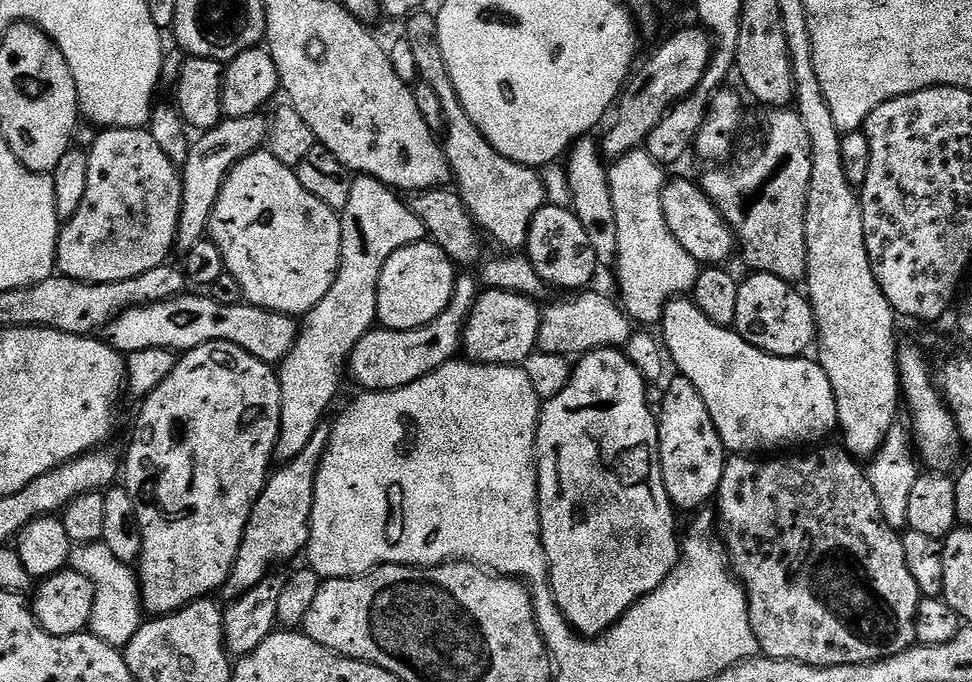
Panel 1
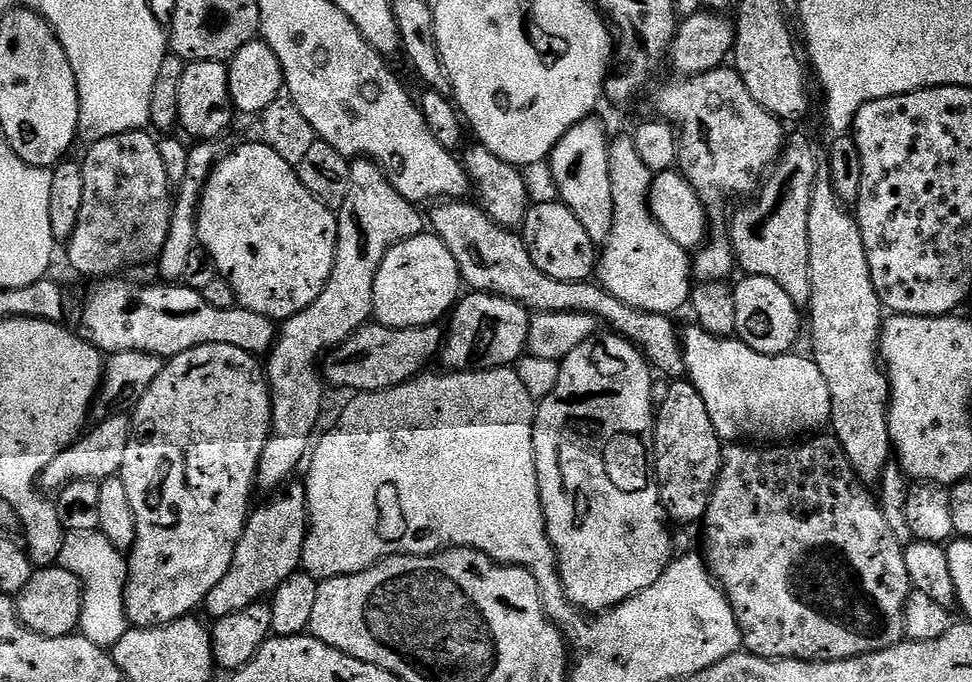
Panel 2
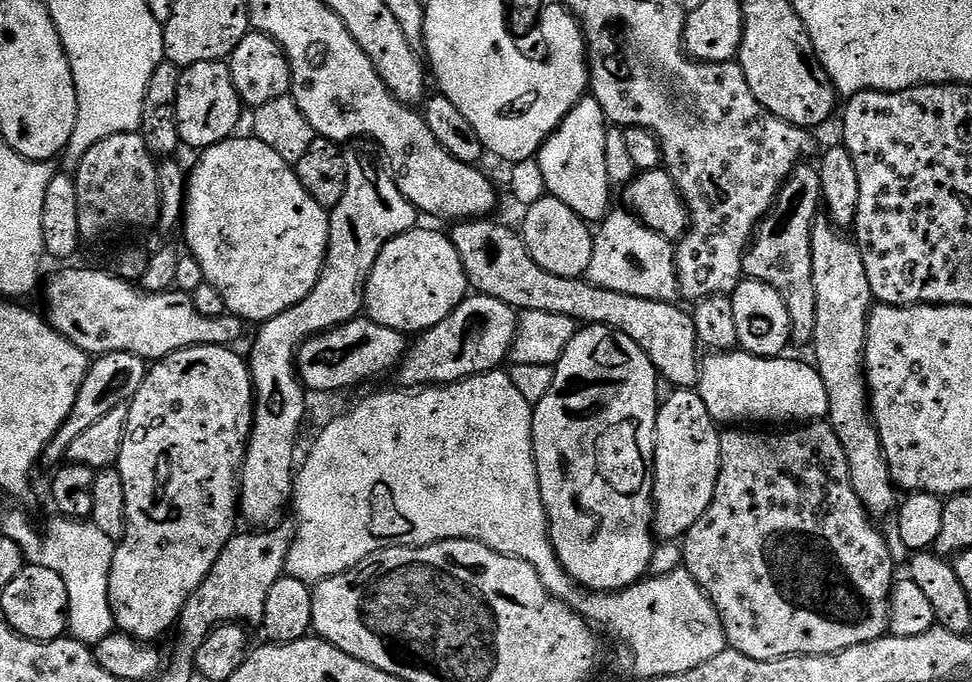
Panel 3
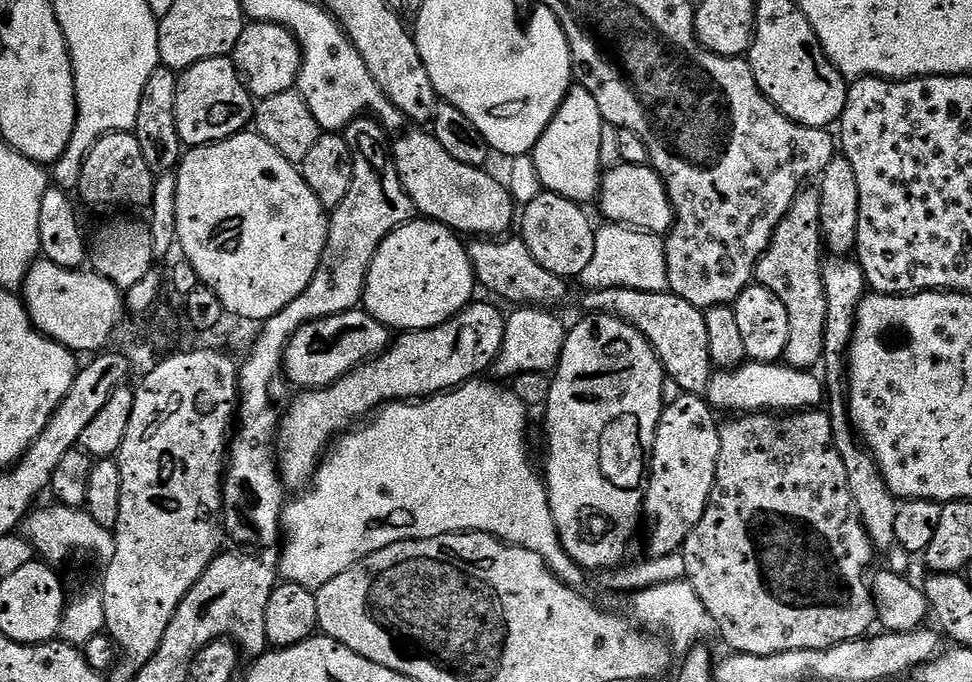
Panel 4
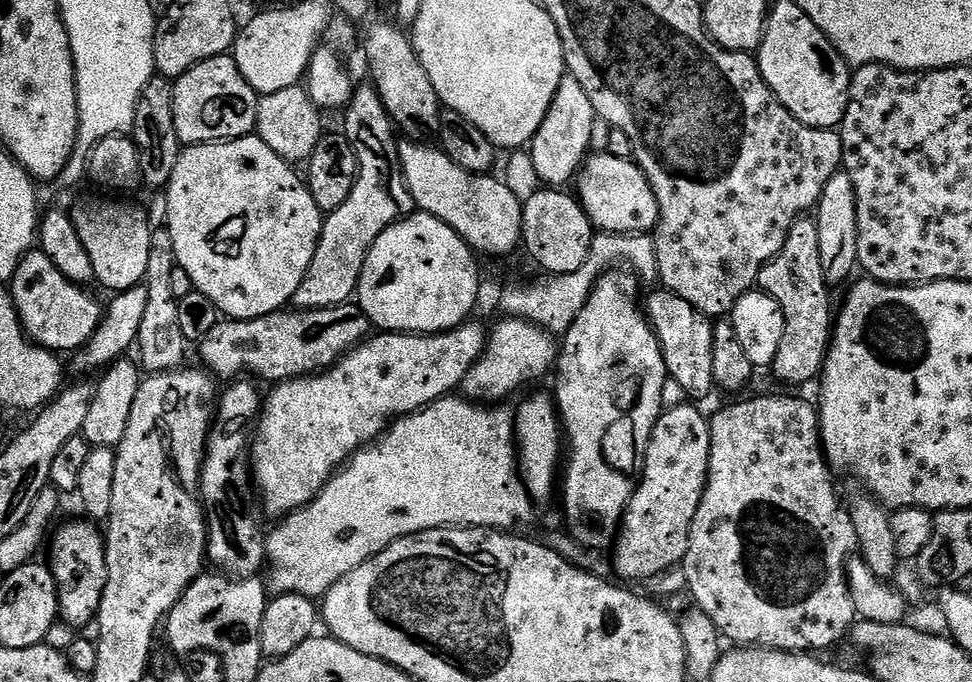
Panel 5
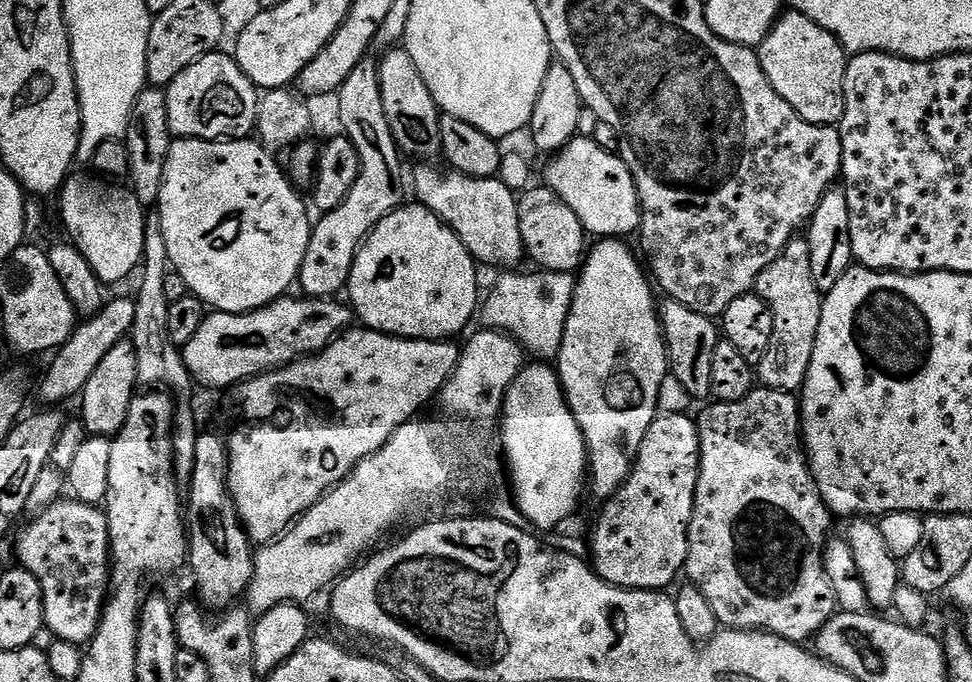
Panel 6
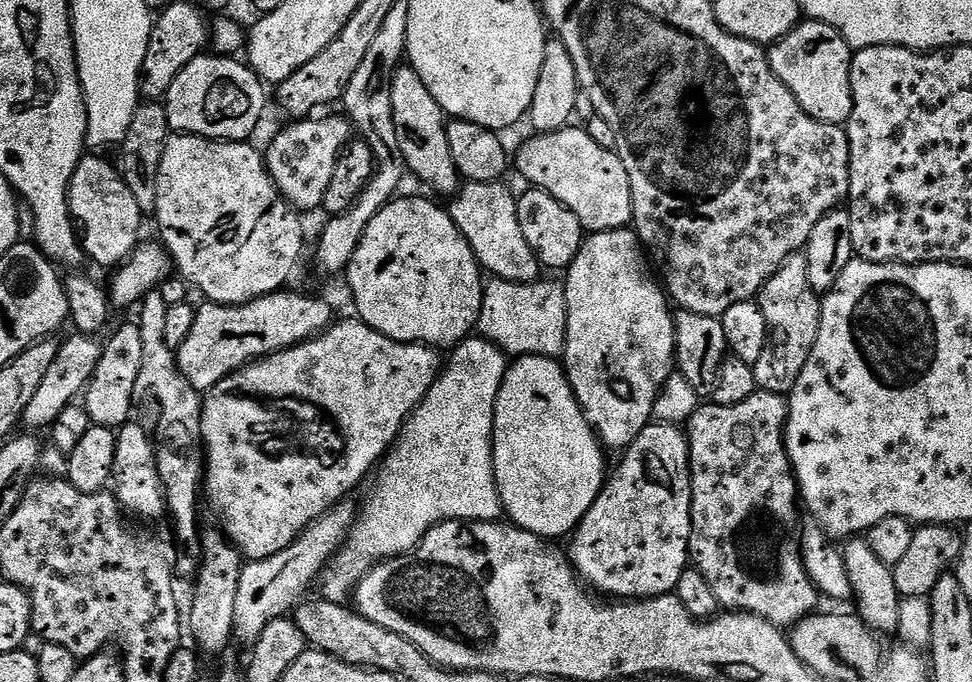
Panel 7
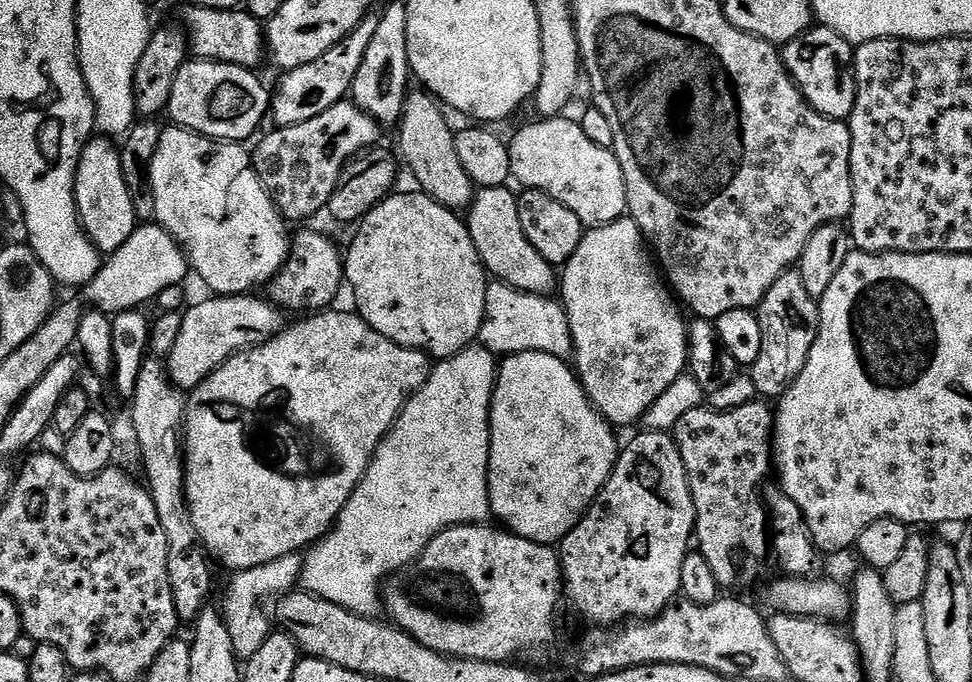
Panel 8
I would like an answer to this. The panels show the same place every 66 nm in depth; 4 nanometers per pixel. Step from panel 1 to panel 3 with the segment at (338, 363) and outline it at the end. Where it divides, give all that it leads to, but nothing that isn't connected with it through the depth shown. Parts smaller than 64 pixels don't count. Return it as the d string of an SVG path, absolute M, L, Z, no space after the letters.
M361 138L355 141L354 148L356 160L354 156L348 165L346 194L342 194L342 202L330 212L328 257L314 290L310 290L302 302L290 306L290 310L278 314L273 320L263 321L252 344L250 367L256 402L252 437L248 440L244 466L239 473L238 505L239 515L243 519L245 516L252 526L271 525L271 520L292 504L294 473L298 468L296 443L300 440L300 427L304 424L310 399L296 370L296 353L311 336L342 326L365 311L364 291L374 262L378 262L378 254L382 254L386 242L398 238L398 234L406 234L418 224L417 210L402 194L396 177L383 163L376 164L377 145Z

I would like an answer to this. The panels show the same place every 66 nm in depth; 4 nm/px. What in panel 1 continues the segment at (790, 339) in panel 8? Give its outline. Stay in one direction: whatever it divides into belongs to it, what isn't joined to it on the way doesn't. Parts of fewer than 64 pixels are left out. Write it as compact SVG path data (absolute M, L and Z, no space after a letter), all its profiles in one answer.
M791 107L778 108L767 114L768 129L764 132L764 141L757 148L742 153L736 169L724 168L728 166L709 167L712 169L704 177L699 177L698 183L724 217L724 223L732 229L742 252L744 248L744 260L752 272L765 272L789 282L800 282L808 275L804 215L812 169L810 133L806 131L800 115Z

